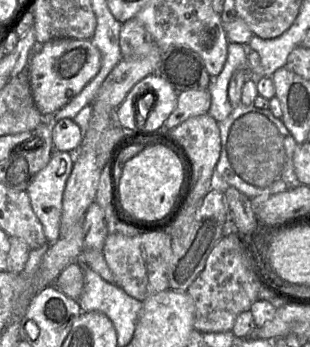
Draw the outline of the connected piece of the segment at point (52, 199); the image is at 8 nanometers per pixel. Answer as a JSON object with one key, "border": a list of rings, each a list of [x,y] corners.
{"border":[[[54,151],[48,164],[35,175],[26,190],[48,244],[60,237],[63,193],[73,162],[74,152]]]}

